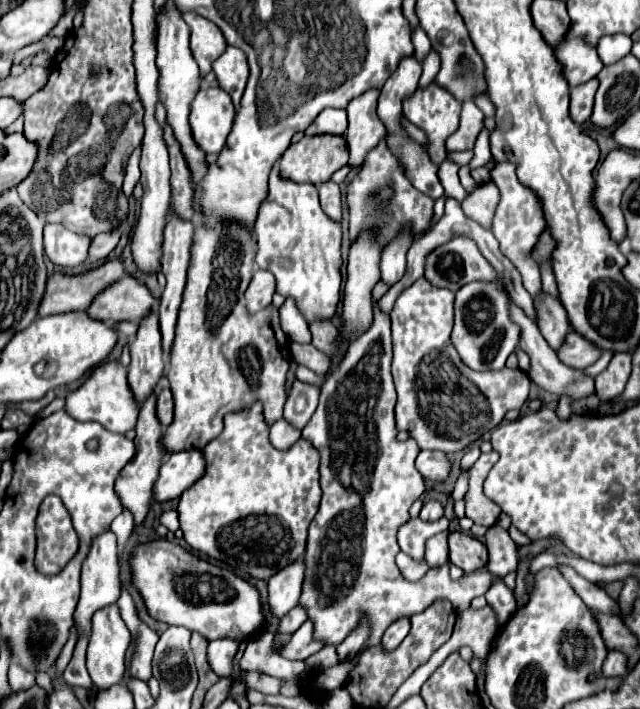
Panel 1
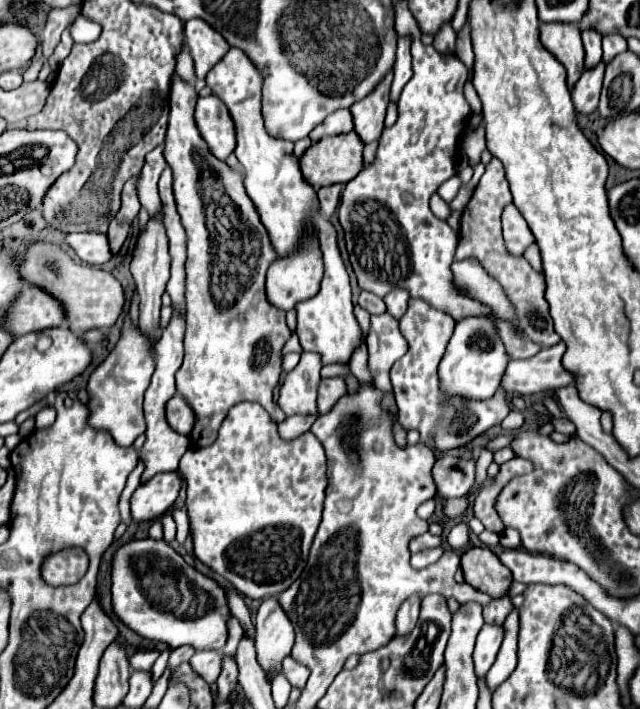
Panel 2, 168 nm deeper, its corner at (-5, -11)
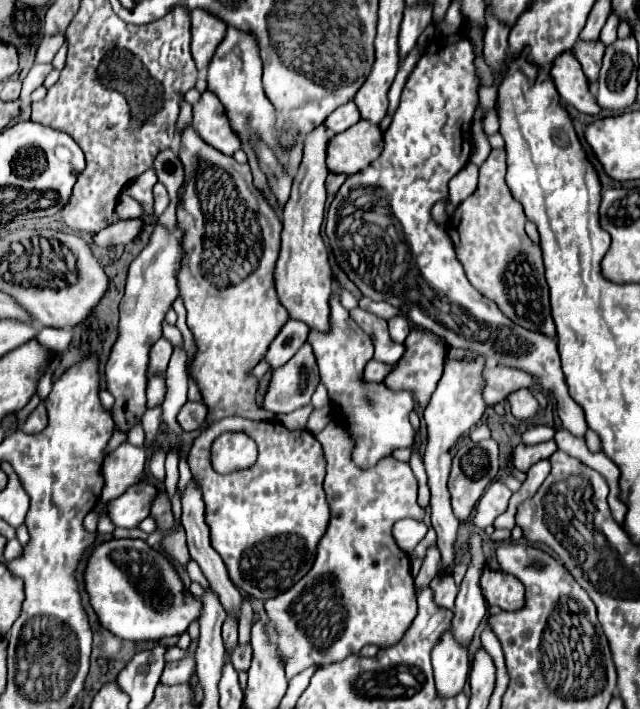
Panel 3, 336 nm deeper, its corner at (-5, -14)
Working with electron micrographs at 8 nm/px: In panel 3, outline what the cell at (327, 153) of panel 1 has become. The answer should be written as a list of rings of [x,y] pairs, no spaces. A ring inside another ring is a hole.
[[[359,120],[357,124],[353,124],[351,128],[347,128],[341,134],[335,134],[329,140],[329,148],[327,148],[327,166],[333,172],[345,172],[345,174],[355,174],[363,168],[367,168],[371,162],[375,162],[379,158],[383,150],[383,132],[379,128],[379,124],[371,124],[369,120]]]

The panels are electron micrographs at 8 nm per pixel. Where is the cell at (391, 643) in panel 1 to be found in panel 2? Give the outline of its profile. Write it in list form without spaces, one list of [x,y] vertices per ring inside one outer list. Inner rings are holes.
[[[409,597],[409,601],[401,605],[397,613],[397,637],[403,637],[415,629],[419,617],[419,603],[419,597]]]

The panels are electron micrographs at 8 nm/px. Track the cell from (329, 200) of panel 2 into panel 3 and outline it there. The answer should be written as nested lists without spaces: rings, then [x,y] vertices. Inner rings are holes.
[[[329,172],[327,174],[327,182],[325,182],[325,188],[327,188],[327,194],[335,194],[339,190],[339,186],[345,182],[345,174],[335,174],[335,172]]]

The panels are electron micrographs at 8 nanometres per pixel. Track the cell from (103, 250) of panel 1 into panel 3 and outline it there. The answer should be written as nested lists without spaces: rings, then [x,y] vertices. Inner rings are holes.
[[[123,194],[121,198],[119,198],[119,202],[117,202],[117,216],[119,218],[139,218],[139,216],[143,216],[145,212],[143,212],[143,206],[135,200],[135,198],[131,198],[131,196],[127,196],[127,194]]]

